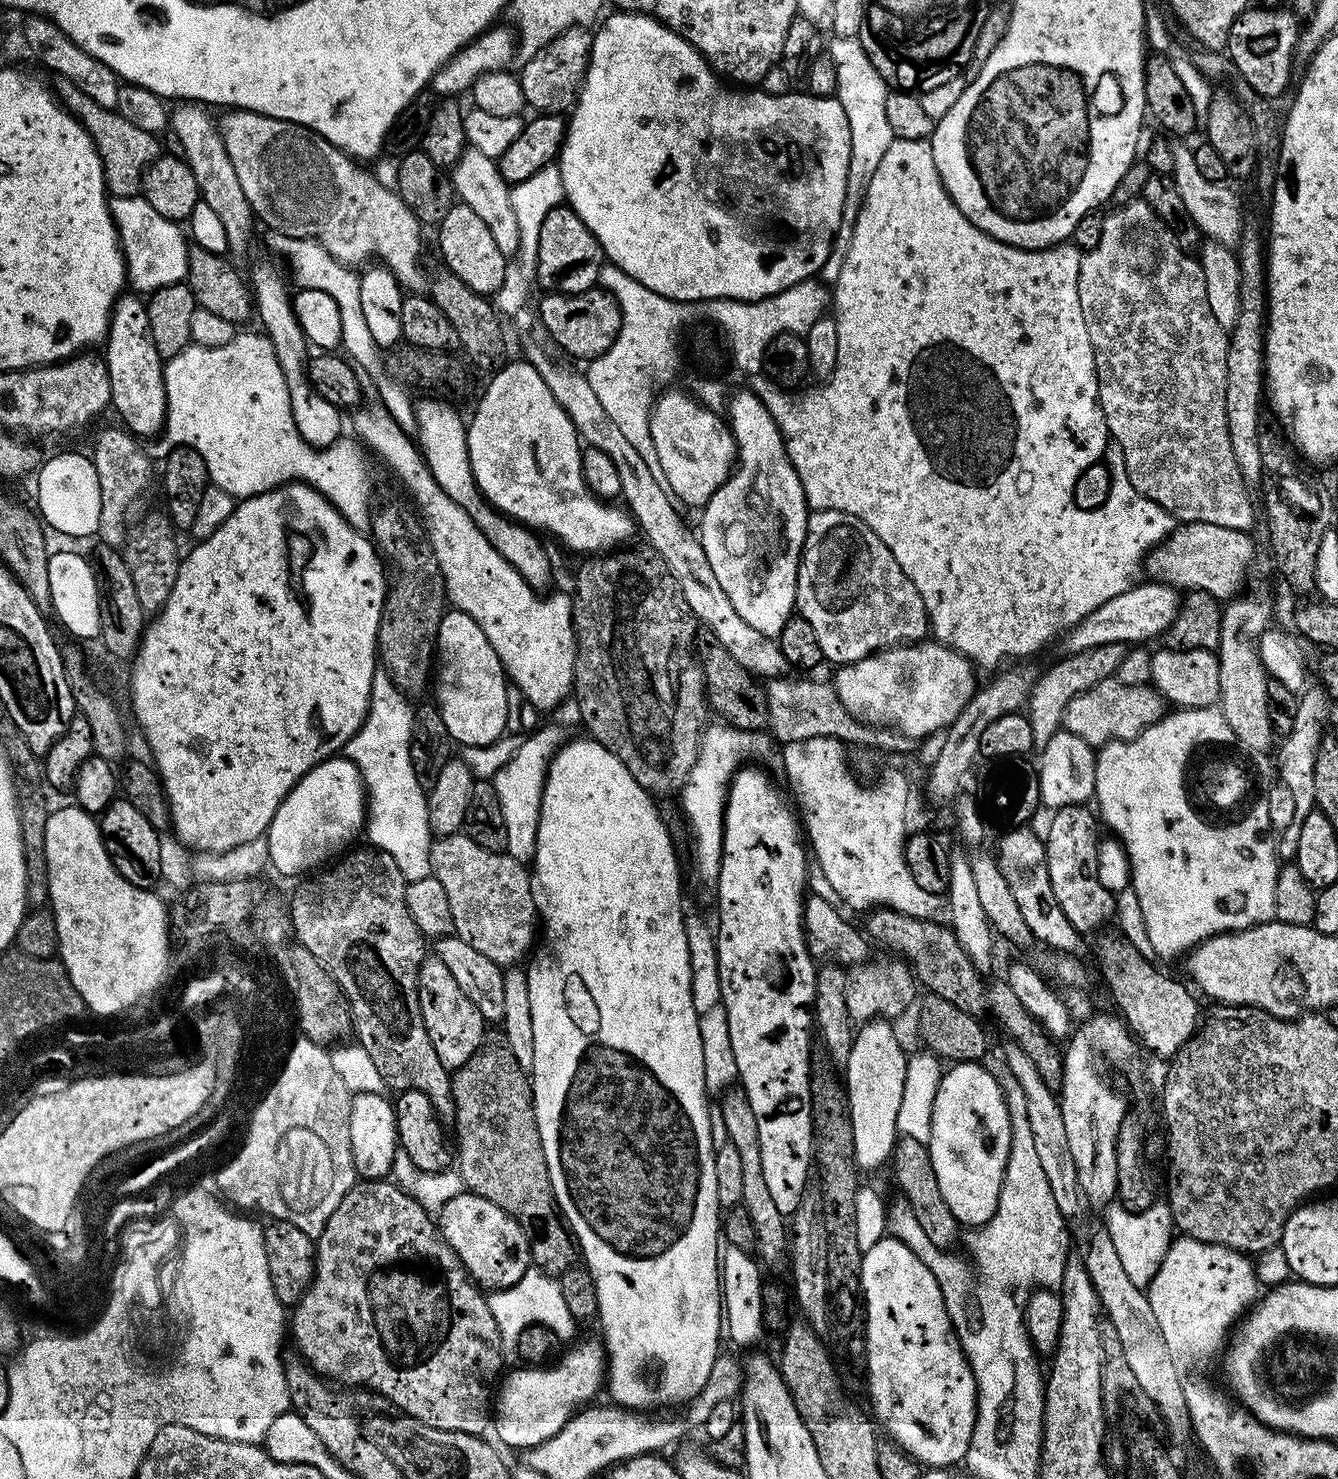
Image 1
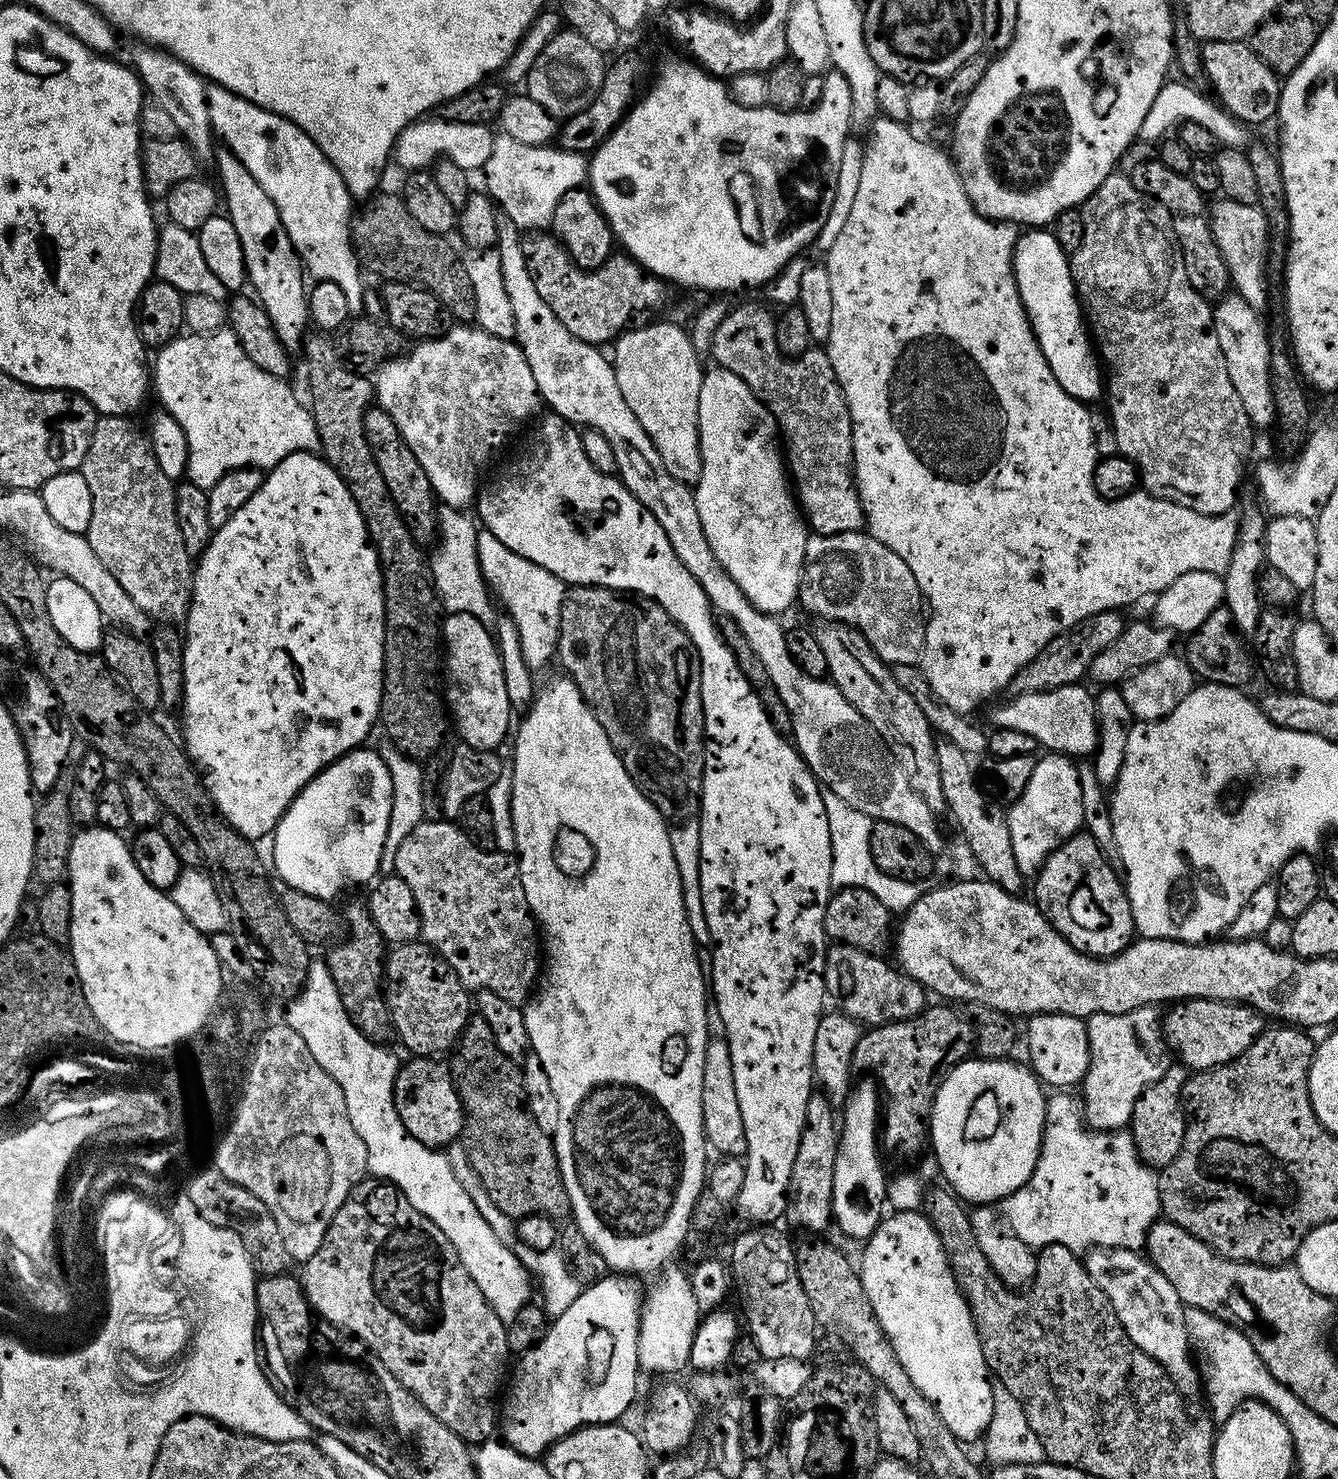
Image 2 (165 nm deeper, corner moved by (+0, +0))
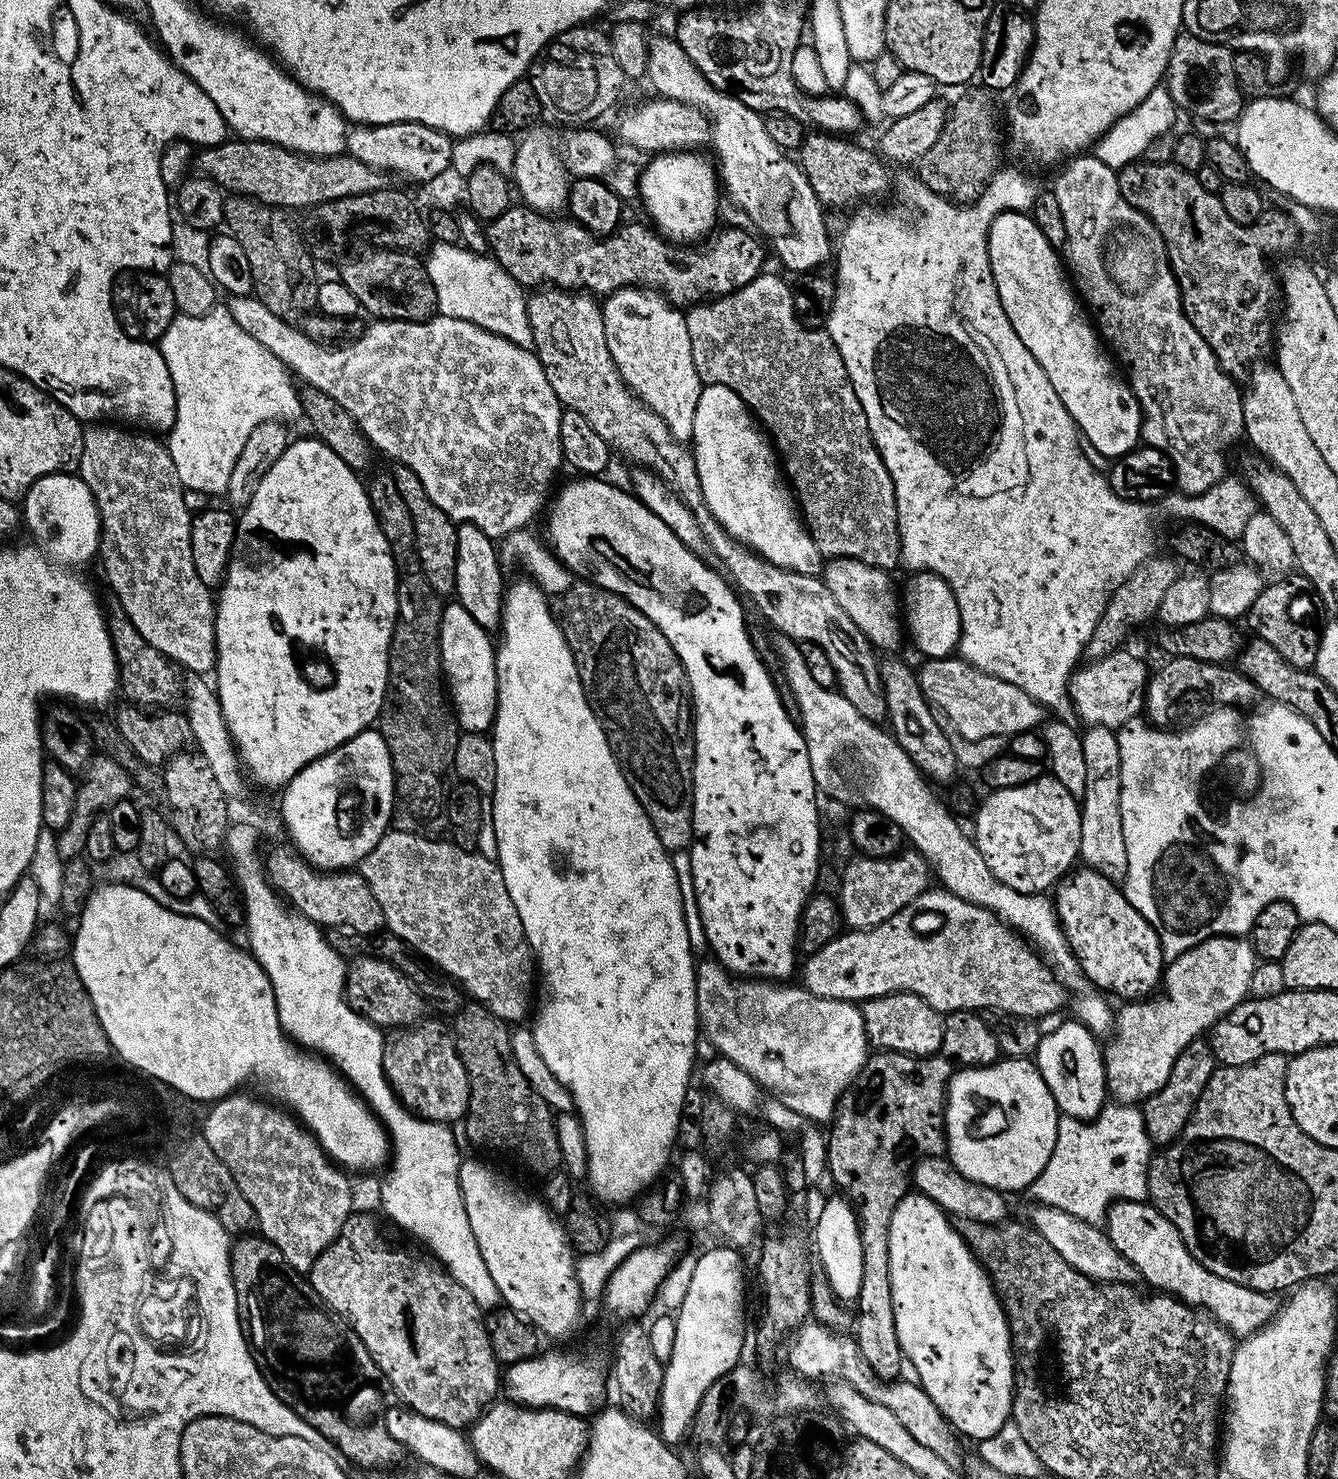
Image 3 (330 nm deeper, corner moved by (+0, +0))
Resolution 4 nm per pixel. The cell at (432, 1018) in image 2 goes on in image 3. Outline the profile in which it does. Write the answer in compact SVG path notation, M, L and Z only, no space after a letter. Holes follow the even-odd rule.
M365 954L347 965L344 995L355 1012L365 1016L381 1030L403 1030L420 1023L426 1016L426 1001L411 980L376 954Z

